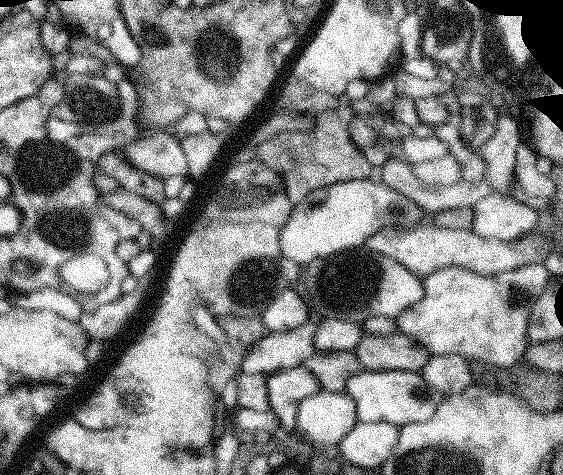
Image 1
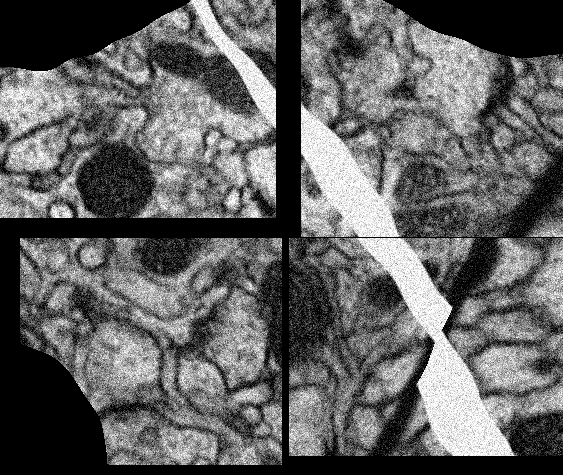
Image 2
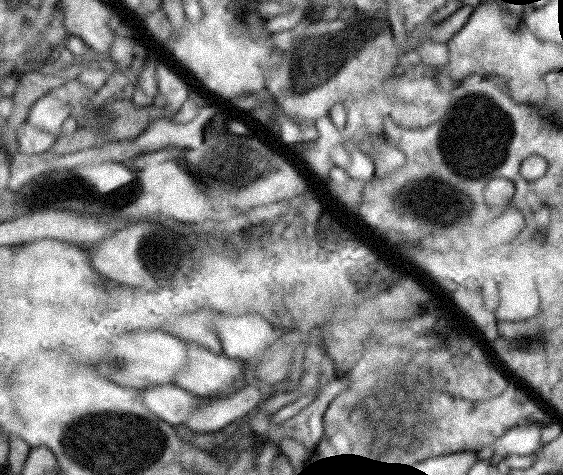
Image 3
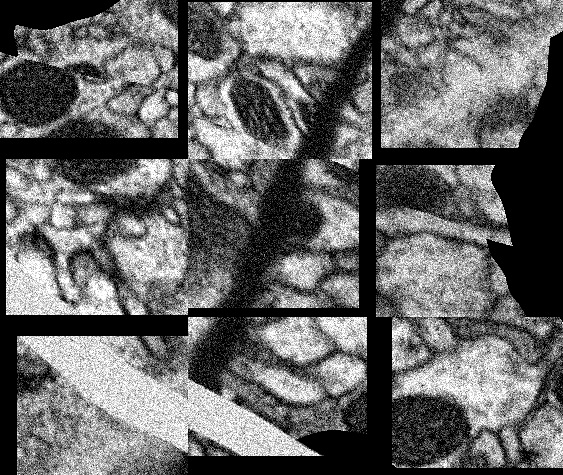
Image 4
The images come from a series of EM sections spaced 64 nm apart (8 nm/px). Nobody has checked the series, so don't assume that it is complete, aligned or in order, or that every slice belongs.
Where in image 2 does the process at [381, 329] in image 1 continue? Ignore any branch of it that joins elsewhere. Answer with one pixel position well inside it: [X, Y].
[504, 299]

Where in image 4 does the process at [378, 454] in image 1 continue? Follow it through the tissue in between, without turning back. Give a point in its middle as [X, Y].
[339, 373]

